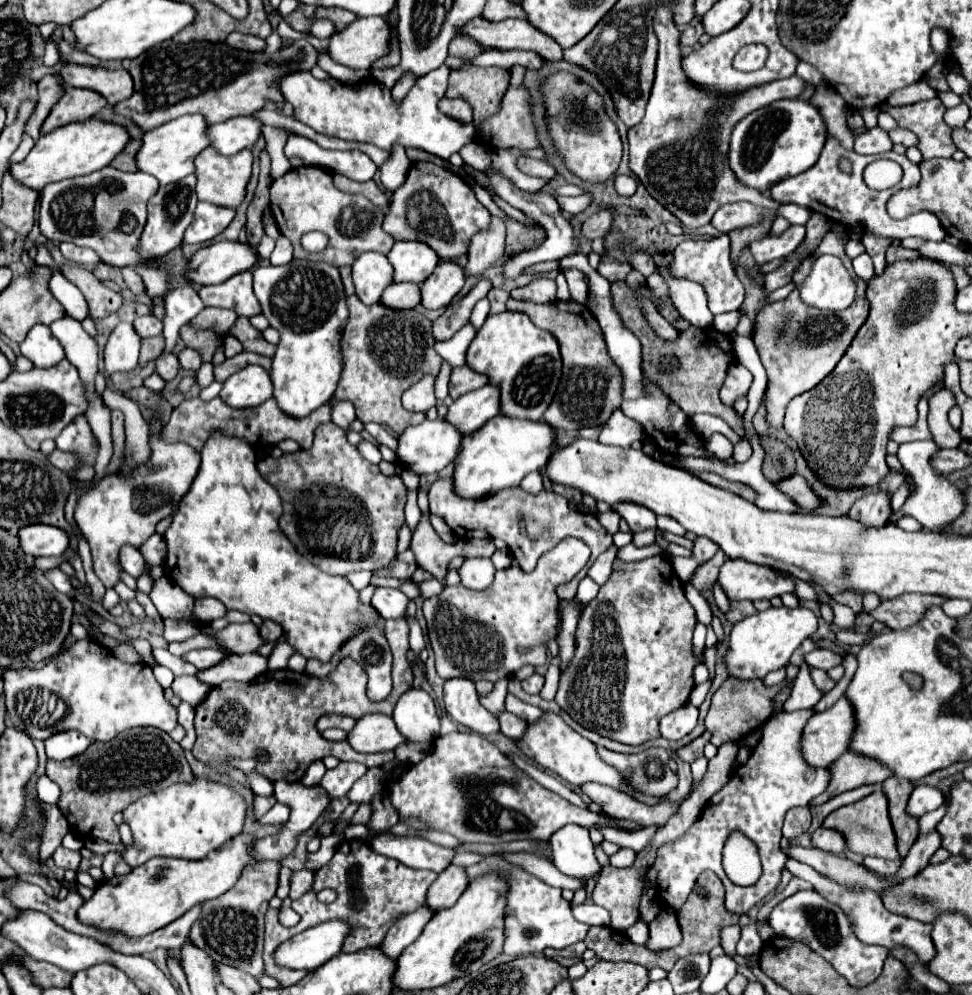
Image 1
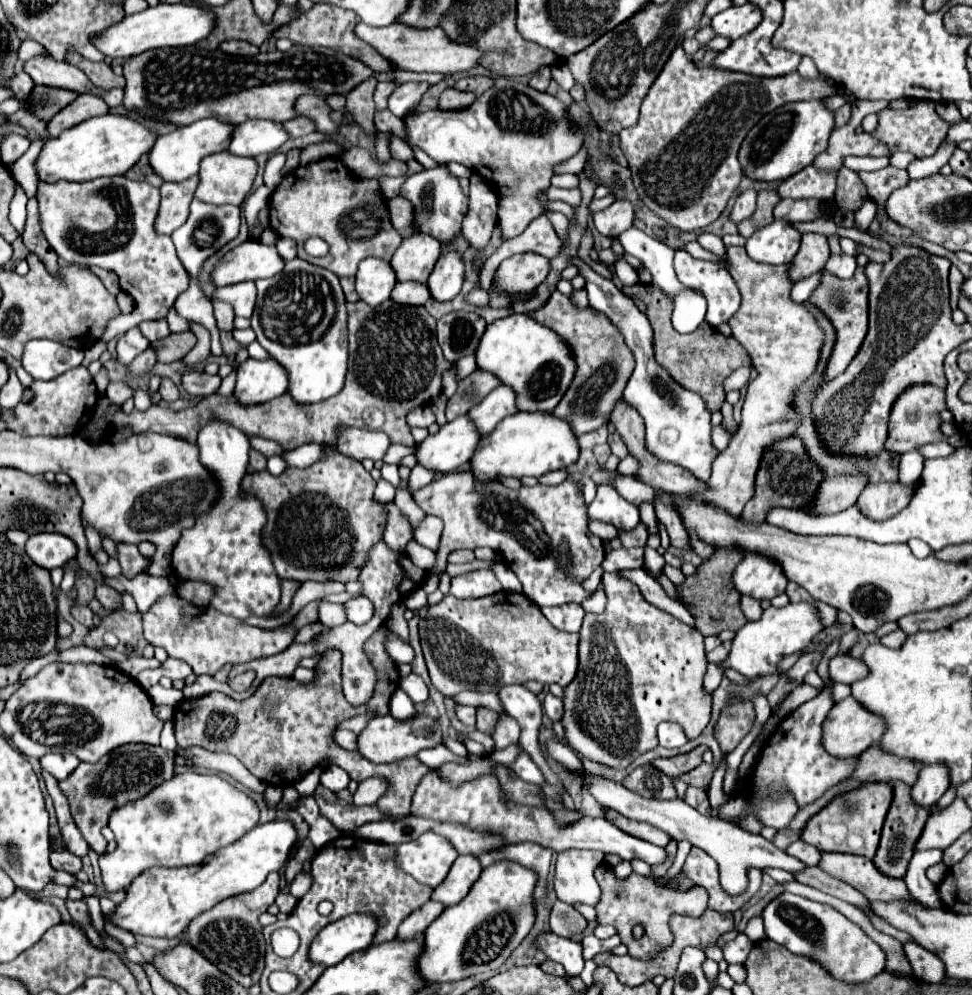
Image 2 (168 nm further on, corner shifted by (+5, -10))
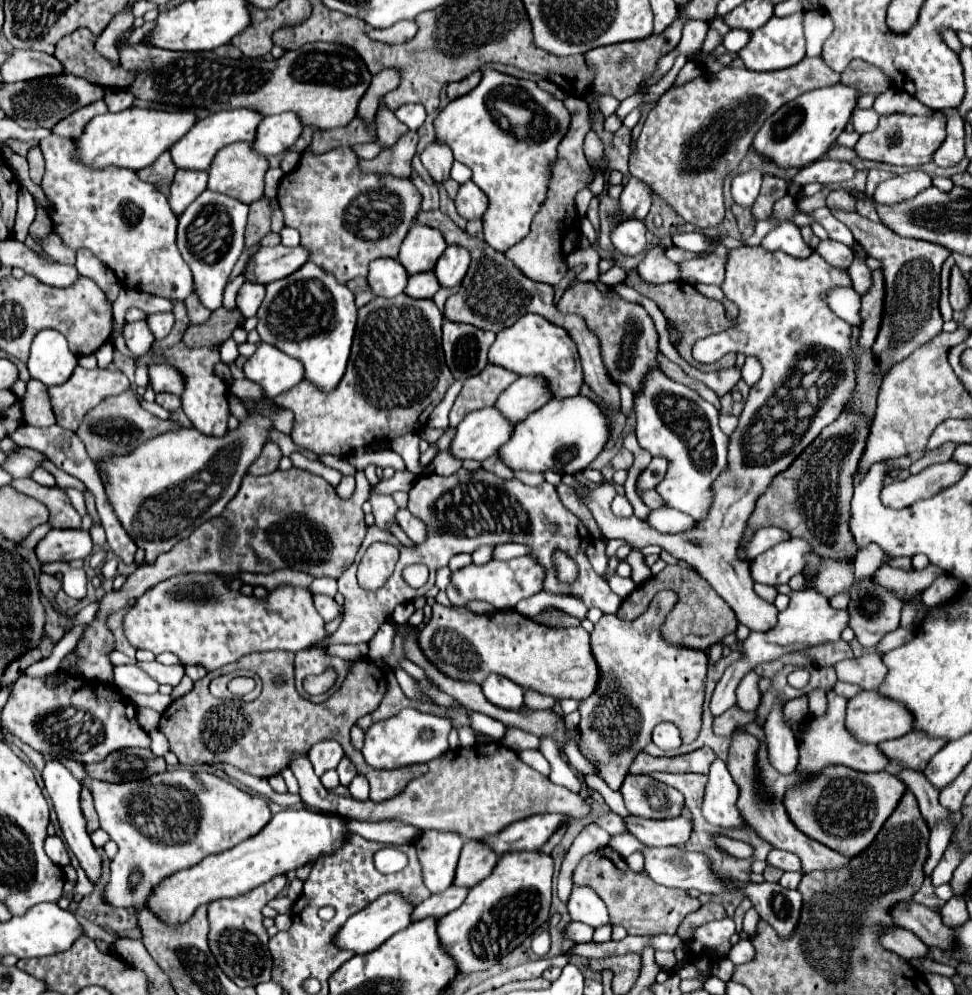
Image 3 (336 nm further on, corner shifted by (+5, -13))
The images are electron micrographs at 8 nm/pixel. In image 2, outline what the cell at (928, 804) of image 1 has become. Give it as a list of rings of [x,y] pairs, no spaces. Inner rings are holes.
[[[942,762],[934,766],[922,766],[918,782],[912,786],[912,798],[918,806],[930,808],[950,786],[950,770],[942,766]]]

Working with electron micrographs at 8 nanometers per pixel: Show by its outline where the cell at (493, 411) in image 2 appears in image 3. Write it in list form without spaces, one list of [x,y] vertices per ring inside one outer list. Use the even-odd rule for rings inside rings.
[[[518,377],[508,389],[500,393],[494,407],[514,425],[546,405],[550,399],[550,389],[542,385],[540,377]]]

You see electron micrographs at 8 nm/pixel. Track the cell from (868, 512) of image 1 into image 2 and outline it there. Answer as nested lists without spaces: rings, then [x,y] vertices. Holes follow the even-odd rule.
[[[902,482],[868,484],[858,498],[858,506],[868,518],[884,520],[884,518],[898,514],[902,508],[906,508],[916,488],[918,488],[918,482],[914,484],[902,484]]]

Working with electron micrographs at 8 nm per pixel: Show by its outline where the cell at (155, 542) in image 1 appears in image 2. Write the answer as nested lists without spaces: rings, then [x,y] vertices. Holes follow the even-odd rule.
[[[118,542],[116,544],[116,552],[118,552],[118,562],[122,566],[122,574],[126,578],[134,578],[136,574],[140,572],[146,572],[148,566],[150,566],[150,560],[146,560],[138,548],[134,544],[124,544],[124,542]]]

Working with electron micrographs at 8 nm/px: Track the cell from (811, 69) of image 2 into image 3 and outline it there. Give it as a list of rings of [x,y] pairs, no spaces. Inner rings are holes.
[[[806,11],[804,13],[804,33],[806,33],[806,41],[808,41],[806,55],[818,57],[824,39],[832,33],[830,17],[820,11]]]

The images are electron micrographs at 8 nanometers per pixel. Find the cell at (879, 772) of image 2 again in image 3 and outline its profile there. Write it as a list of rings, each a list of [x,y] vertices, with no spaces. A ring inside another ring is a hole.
[[[906,733],[904,737],[884,741],[878,745],[882,753],[888,757],[888,765],[884,771],[898,775],[902,769],[912,769],[912,771],[924,771],[928,765],[928,755],[934,757],[946,741],[938,741],[932,737],[926,737],[924,733]]]

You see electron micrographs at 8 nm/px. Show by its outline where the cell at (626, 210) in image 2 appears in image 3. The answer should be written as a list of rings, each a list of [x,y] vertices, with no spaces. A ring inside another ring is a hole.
[[[630,177],[630,181],[626,183],[622,195],[620,195],[620,209],[618,213],[624,215],[626,219],[644,219],[650,211],[650,203],[652,203],[652,193],[650,189],[646,189],[646,185],[642,185],[642,181]]]

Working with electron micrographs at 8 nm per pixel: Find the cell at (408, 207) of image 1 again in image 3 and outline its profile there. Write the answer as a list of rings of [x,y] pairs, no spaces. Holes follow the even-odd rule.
[[[436,141],[430,143],[420,155],[420,159],[436,183],[444,183],[450,177],[450,167],[454,159],[452,159],[450,149],[446,149],[444,145],[438,145]]]

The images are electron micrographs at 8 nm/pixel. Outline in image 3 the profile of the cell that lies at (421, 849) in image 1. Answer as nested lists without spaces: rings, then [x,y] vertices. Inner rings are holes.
[[[424,831],[414,847],[422,865],[424,885],[432,893],[446,891],[454,879],[462,837],[450,831]]]

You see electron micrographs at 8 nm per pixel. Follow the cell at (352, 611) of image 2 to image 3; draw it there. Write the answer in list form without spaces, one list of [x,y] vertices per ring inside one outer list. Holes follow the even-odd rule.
[[[314,595],[314,605],[316,605],[316,609],[324,621],[334,621],[338,617],[344,617],[344,611],[346,611],[344,605],[338,605],[328,595]]]

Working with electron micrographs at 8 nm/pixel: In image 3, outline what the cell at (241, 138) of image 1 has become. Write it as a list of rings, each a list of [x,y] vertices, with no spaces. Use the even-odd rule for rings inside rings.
[[[294,113],[264,117],[256,129],[252,149],[264,157],[280,155],[296,143],[300,133],[302,133],[302,123]]]

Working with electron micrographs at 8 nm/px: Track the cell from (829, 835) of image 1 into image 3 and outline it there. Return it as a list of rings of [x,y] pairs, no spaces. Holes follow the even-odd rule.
[[[772,849],[768,855],[768,863],[774,867],[780,867],[784,871],[802,871],[800,859],[794,853],[782,851],[782,849]]]

